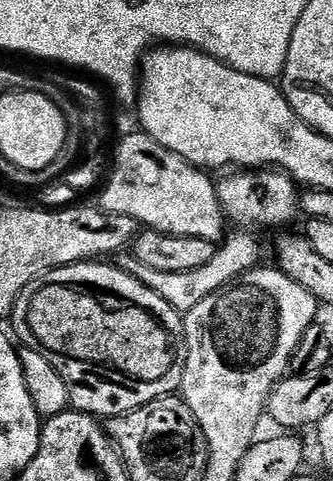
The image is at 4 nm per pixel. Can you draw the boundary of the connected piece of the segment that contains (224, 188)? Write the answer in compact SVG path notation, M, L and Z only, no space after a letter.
M260 168L255 172L236 172L233 178L228 178L218 186L220 204L229 223L232 222L244 234L236 234L225 237L219 243L216 255L206 264L197 270L190 272L162 272L158 268L150 268L150 264L142 264L135 253L124 252L119 255L118 265L125 270L134 280L146 284L150 292L158 292L170 308L174 308L182 315L189 314L197 304L202 304L206 296L216 294L225 286L233 285L240 277L250 270L255 270L261 265L260 257L264 250L260 247L260 234L263 230L280 230L295 220L296 214L301 213L300 200L301 191L298 183L283 170L275 168Z

